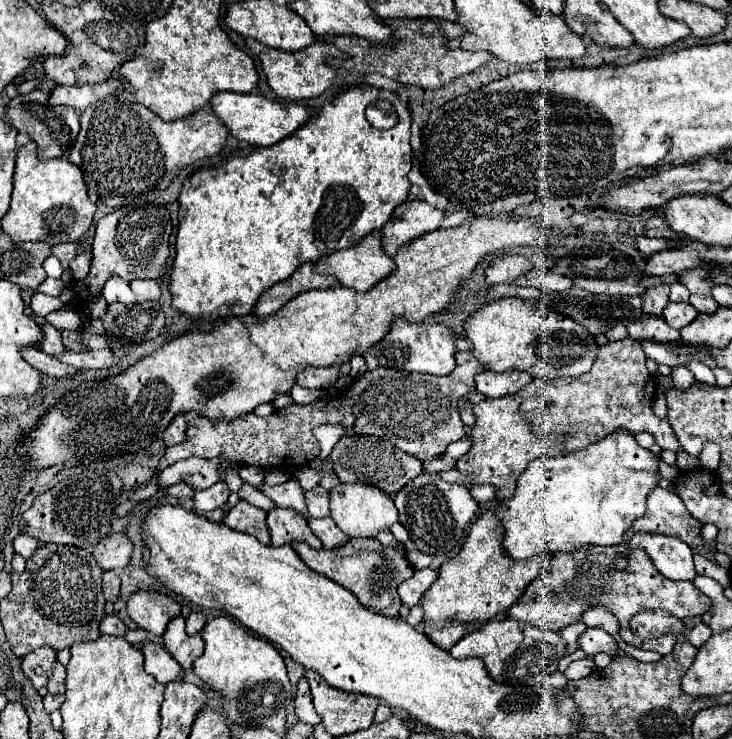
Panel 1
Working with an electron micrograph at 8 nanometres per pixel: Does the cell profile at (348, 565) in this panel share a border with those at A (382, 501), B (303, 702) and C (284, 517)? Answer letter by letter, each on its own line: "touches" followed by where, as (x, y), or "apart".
A: touches (361, 536)
B: apart
C: touches (307, 543)

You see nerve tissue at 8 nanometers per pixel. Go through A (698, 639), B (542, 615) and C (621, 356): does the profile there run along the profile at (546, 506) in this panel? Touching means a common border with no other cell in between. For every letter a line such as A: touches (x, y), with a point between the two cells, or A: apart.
A: apart
B: touches (566, 552)
C: touches (560, 455)

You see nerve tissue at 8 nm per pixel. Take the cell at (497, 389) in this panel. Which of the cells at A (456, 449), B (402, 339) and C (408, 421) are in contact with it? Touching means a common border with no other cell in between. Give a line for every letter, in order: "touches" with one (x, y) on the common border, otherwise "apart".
A: apart
B: apart
C: touches (474, 379)

